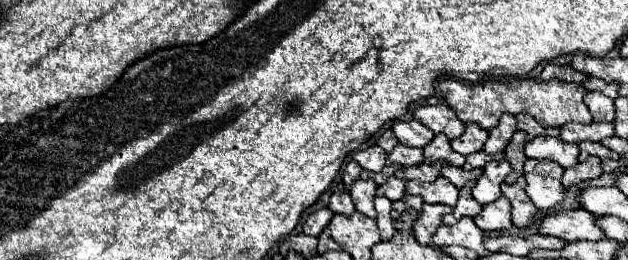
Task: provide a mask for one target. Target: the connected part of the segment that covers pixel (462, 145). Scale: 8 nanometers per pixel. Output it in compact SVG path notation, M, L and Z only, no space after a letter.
M468 123L466 131L462 137L452 139L452 149L460 155L470 155L470 153L478 153L484 143L488 139L488 131L484 131L482 127L478 127L476 123Z

